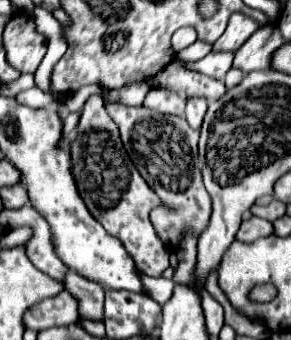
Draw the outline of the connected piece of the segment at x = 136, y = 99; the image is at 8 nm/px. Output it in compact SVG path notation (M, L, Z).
M135 82L129 86L123 86L119 90L103 92L103 98L107 104L125 104L125 106L141 106L147 92L151 90L149 82Z

